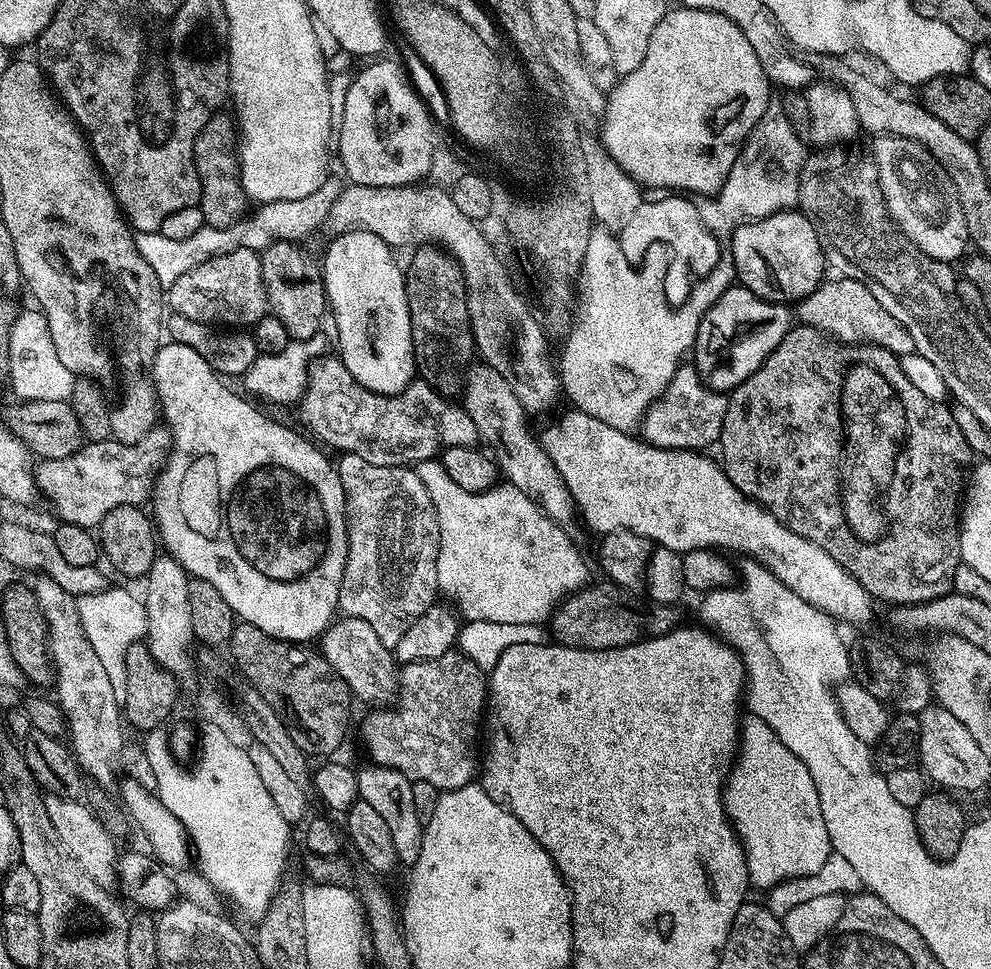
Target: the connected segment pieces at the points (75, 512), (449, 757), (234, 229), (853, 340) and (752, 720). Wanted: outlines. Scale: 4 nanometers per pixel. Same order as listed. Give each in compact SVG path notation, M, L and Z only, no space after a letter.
M157 426L137 444L123 444L111 438L85 443L74 454L57 460L40 460L35 465L35 483L41 497L49 500L63 523L95 529L114 506L140 506L149 499L154 478L159 476L171 451L171 433Z
M453 650L442 654L442 658L437 660L423 660L422 662L414 662L413 664L403 665L398 672L398 700L400 696L400 705L397 708L388 708L392 706L380 706L377 712L372 712L364 720L364 725L360 728L360 736L364 739L364 748L368 751L368 756L373 765L381 768L393 768L396 772L401 772L403 776L407 776L409 780L425 780L430 782L430 786L441 790L451 790L453 788L461 788L467 784L473 783L475 774L478 772L478 756L476 760L476 735L480 732L480 724L482 728L482 713L486 708L486 697L488 694L488 681L486 679L485 669L475 664L468 656L459 650Z
M335 178L324 180L322 186L318 186L318 190L312 191L311 194L306 194L306 198L261 204L255 209L256 213L253 211L251 214L245 215L243 220L230 225L229 228L206 226L190 238L166 238L160 231L136 232L136 245L142 258L146 258L146 262L150 262L150 270L154 270L154 274L158 274L158 282L162 286L167 286L178 282L178 278L182 278L182 274L186 274L186 270L194 270L210 258L230 254L239 248L249 248L251 252L259 254L274 242L283 240L302 242L302 239L314 231L319 224L323 225L327 221L330 206L334 206L334 202L338 202L338 194L342 194L342 190L346 186L345 181L340 180L335 180Z
M825 279L805 300L795 305L795 315L803 327L818 330L825 337L842 344L879 344L899 357L916 350L914 338L910 338L902 322L898 322L894 314L886 314L886 310L882 310L882 302L878 302L878 298L874 298L874 294L870 294L862 282L835 279Z
M751 714L745 717L738 728L738 751L722 789L724 813L744 847L751 887L769 890L787 880L812 875L820 870L833 853L832 843L826 834L826 822L822 818L818 790L814 790L814 778L810 778L810 770L806 770L802 758L792 753L782 738L778 738L778 734L762 722L762 718Z

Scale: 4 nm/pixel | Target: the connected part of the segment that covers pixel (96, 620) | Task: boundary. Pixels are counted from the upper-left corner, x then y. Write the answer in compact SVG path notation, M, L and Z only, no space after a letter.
M109 586L105 592L79 597L76 605L78 618L82 618L82 630L86 630L86 638L90 638L90 646L94 646L94 654L98 654L105 668L110 686L114 686L114 698L122 702L126 698L126 650L141 643L148 630L144 601L124 588Z

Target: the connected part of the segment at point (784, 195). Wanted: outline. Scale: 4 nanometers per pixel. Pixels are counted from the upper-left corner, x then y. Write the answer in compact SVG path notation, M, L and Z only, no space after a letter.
M769 103L762 118L744 143L734 166L723 181L712 208L712 228L727 237L738 224L761 220L773 212L795 209L800 203L800 175L806 159L805 141L794 134L794 126L786 122L786 114L779 103Z

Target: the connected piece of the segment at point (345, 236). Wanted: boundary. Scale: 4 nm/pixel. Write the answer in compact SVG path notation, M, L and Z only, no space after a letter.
M354 230L353 232L342 232L335 237L336 241L328 248L328 253L322 259L322 275L324 278L324 290L326 293L327 303L330 305L330 320L336 323L336 336L340 339L340 349L338 355L341 362L346 366L346 370L350 370L350 374L354 374L354 378L362 386L366 386L366 390L377 392L383 396L398 396L403 392L404 387L412 383L417 375L416 363L414 362L414 350L412 349L412 335L410 334L410 310L406 302L406 290L404 289L404 272L396 265L396 260L392 257L393 249L382 238L378 238L378 234L370 234L362 230Z

